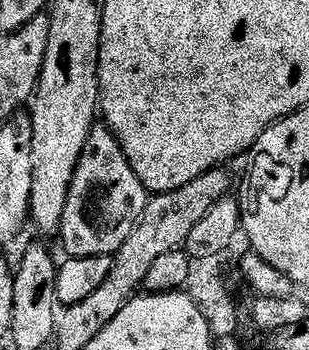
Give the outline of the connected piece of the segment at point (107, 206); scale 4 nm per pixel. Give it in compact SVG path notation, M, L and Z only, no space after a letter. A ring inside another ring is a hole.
M94 126L82 158L70 182L66 210L62 214L58 240L64 243L69 257L112 256L130 238L130 230L140 221L150 193L134 174L118 138L107 126Z

